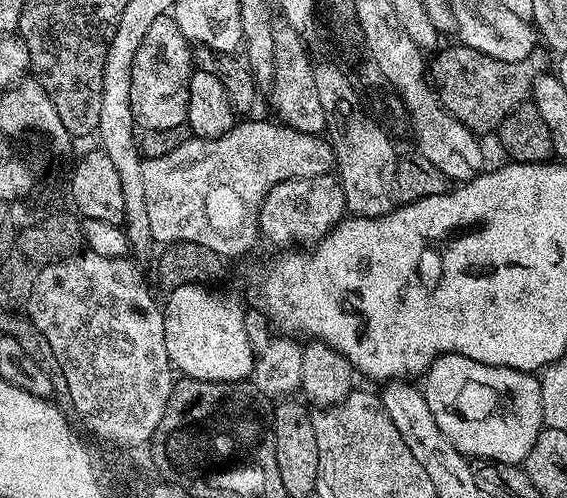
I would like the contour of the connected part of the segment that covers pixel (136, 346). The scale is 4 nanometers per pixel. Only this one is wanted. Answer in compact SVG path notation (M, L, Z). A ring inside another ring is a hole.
M90 253L75 254L63 267L44 272L31 290L27 315L49 341L59 367L58 374L63 375L67 395L84 425L107 443L139 447L154 440L157 425L161 425L161 417L165 417L173 368L165 349L163 307L147 288L142 273L128 261L125 257L110 259Z

